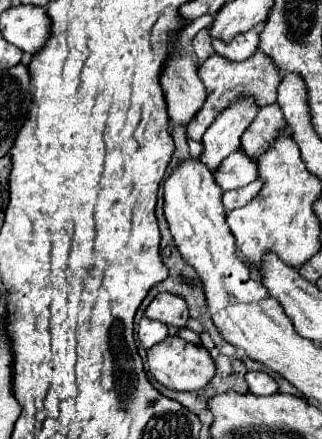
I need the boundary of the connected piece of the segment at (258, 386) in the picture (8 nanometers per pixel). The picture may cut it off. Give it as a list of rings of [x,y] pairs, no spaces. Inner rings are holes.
[[[247,372],[247,384],[249,384],[249,392],[255,396],[271,396],[277,392],[277,382],[265,374],[265,372]]]

